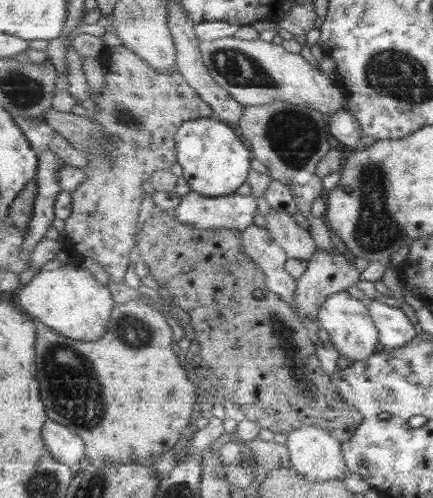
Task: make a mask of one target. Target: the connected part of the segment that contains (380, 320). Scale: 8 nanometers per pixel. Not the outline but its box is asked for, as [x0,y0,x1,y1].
[368,300,417,348]

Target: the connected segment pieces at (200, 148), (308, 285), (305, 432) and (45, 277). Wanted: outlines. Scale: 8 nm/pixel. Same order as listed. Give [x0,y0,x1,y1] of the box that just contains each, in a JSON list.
[[176,117,253,196],[292,248,361,321],[285,425,347,481],[18,264,117,341]]

